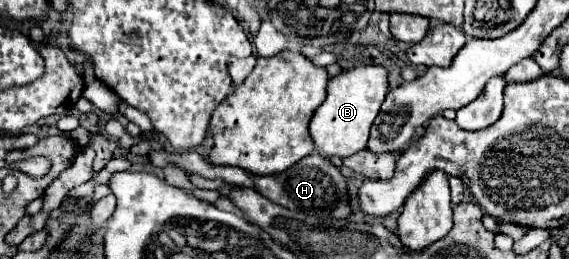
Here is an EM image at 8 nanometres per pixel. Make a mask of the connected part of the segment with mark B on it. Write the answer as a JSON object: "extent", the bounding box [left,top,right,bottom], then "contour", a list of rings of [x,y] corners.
{"extent":[310,65,388,159],"contour":[[[378,65],[354,67],[328,81],[328,95],[314,111],[310,121],[310,137],[322,157],[346,159],[360,149],[366,149],[370,127],[388,93],[388,71]]]}

